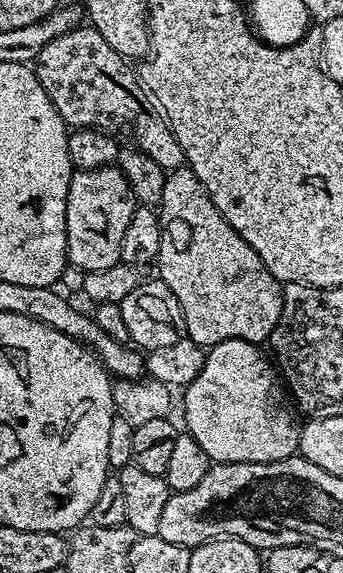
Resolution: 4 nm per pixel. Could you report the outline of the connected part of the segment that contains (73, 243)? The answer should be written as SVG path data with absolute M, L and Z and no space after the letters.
M117 165L95 170L74 170L66 201L66 257L81 272L119 265L120 243L136 209L128 180Z

